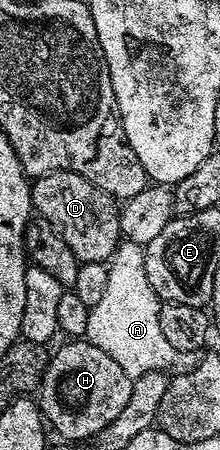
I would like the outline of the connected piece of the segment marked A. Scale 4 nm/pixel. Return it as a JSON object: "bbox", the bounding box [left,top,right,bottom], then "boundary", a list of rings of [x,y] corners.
{"bbox":[85,243,180,378],"boundary":[[[119,243],[108,261],[108,287],[100,302],[90,309],[85,335],[92,346],[104,350],[104,354],[108,354],[108,358],[112,358],[112,362],[116,362],[116,366],[131,378],[149,372],[166,372],[174,367],[177,369],[180,360],[176,346],[171,346],[160,330],[162,304],[148,282],[144,270],[145,257],[143,245]]]}

